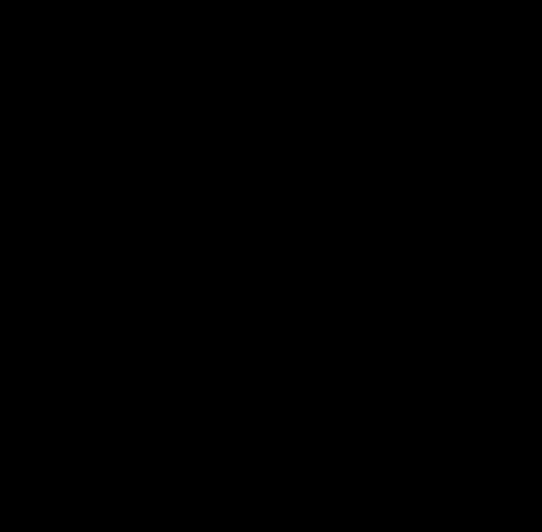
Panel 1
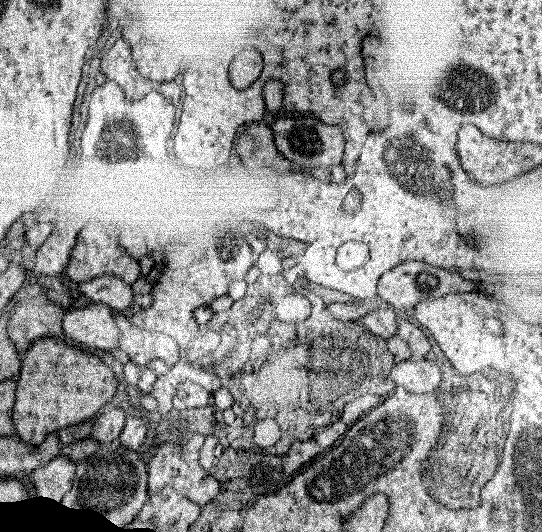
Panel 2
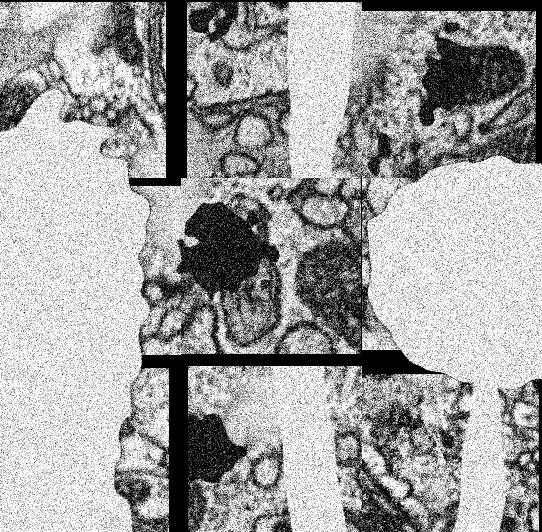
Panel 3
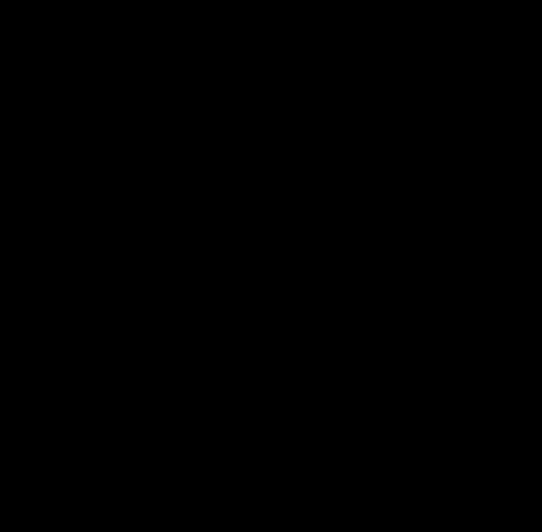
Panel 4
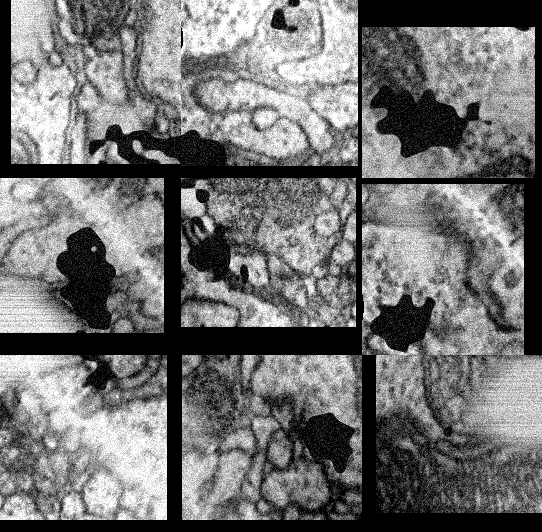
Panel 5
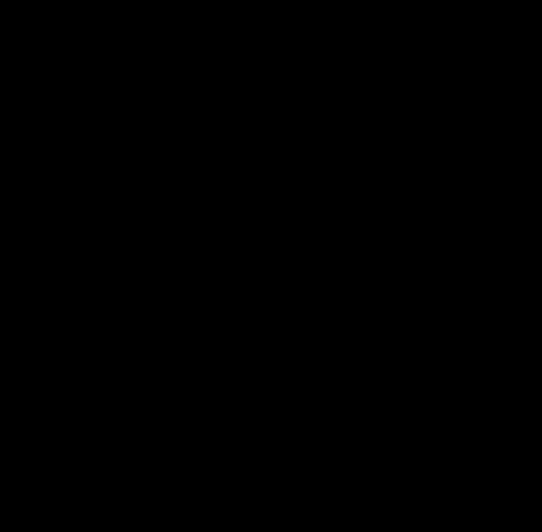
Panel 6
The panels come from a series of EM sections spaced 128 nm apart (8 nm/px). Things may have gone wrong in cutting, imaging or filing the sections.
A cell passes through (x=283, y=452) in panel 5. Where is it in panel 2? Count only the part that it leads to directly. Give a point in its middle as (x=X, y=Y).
(x=131, y=241)

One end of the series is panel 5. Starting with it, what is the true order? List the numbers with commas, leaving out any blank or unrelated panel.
5, 2, 3

